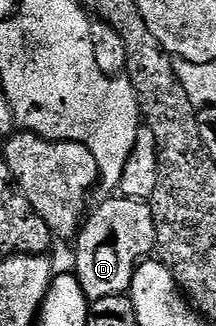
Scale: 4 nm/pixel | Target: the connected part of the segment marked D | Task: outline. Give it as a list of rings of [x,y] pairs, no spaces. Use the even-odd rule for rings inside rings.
[[[132,196],[104,201],[85,219],[74,246],[74,273],[90,302],[125,295],[138,264],[155,249],[155,222],[149,203]]]

